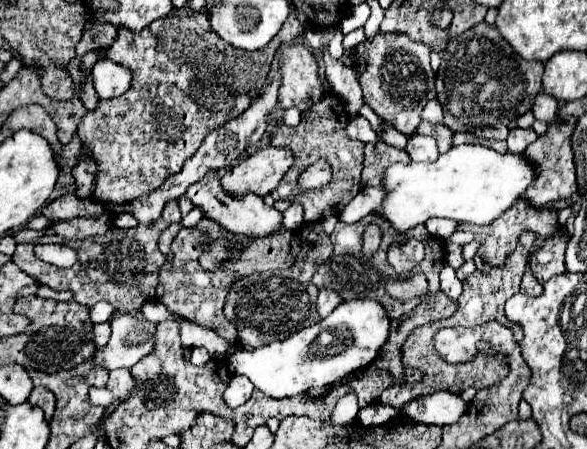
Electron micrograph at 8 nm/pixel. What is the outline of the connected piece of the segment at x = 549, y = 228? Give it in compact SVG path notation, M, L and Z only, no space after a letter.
M520 200L512 208L508 208L508 212L504 212L504 216L498 216L492 224L488 224L488 226L472 226L472 230L476 232L476 240L480 242L480 250L474 256L474 264L480 270L496 268L496 266L504 264L504 260L514 252L514 248L518 244L518 236L524 230L536 232L537 246L539 246L548 236L558 232L559 226L554 208L532 208L526 200Z

